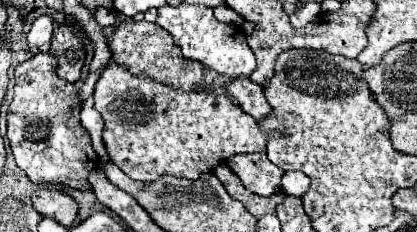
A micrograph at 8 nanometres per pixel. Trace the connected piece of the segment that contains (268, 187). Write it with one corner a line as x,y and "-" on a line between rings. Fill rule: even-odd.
264,152
234,154
226,160
226,164
254,194
270,196
280,188
284,172
278,166
274,166

